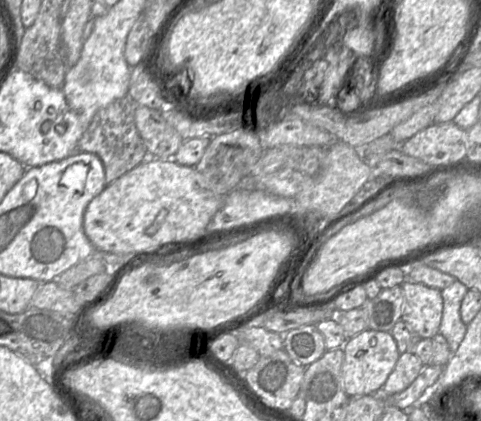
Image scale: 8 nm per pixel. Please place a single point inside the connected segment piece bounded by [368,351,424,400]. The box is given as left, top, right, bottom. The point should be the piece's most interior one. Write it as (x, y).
(408, 367)

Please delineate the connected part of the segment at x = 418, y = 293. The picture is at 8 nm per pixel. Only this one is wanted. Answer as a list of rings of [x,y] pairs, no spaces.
[[[406,279],[401,285],[403,311],[401,319],[413,334],[422,339],[432,339],[439,333],[443,314],[441,290]]]

